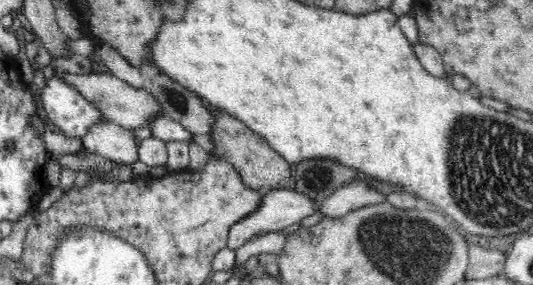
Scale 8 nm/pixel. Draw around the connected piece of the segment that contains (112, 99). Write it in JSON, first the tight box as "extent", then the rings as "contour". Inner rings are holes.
{"extent":[53,70,163,129],"contour":[[[58,70],[57,74],[53,76],[62,79],[70,87],[80,91],[82,97],[91,100],[101,110],[101,114],[105,116],[107,121],[113,122],[125,129],[143,129],[143,127],[147,127],[151,123],[151,119],[155,115],[159,115],[159,113],[163,114],[163,108],[161,108],[159,100],[152,93],[148,93],[144,88],[134,89],[125,83],[125,81],[118,79],[118,77],[106,71],[91,74],[67,74]]]}

